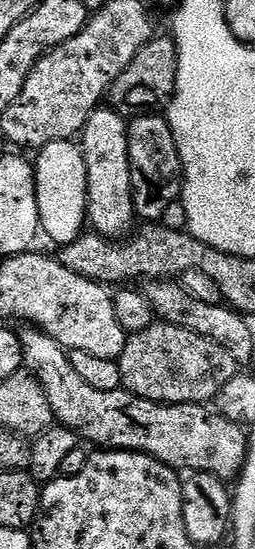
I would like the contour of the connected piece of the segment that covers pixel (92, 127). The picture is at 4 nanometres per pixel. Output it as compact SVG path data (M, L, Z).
M104 105L92 112L78 139L84 153L88 178L87 222L95 234L109 241L127 236L133 230L132 222L138 219L130 185L128 124L129 120L119 110Z

